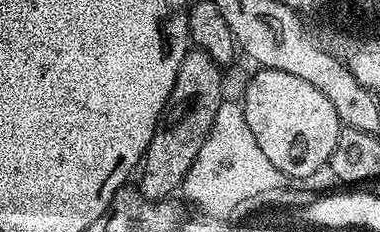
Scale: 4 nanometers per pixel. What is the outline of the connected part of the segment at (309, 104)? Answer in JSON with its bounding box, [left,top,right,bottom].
[243,68,343,179]

